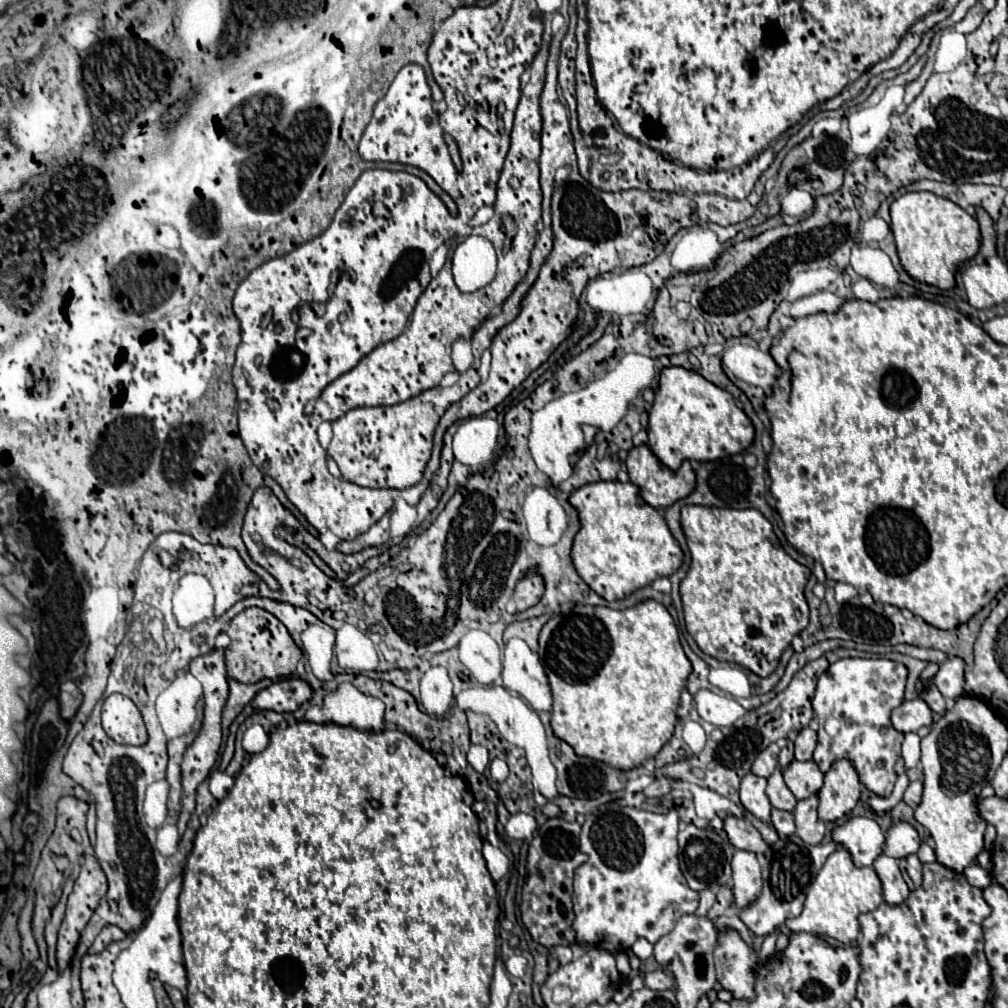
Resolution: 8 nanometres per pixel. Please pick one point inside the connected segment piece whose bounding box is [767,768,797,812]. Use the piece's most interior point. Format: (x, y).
(781, 797)

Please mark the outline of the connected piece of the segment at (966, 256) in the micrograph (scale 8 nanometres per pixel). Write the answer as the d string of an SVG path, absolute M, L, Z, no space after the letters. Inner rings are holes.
M907 192L891 204L891 230L905 272L931 286L949 290L955 286L957 268L979 252L979 224L955 202L931 192Z

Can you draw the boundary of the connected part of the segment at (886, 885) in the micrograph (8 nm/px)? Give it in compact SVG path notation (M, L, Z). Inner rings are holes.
M881 854L875 860L873 866L875 866L875 872L881 878L881 884L883 884L883 900L887 904L891 904L891 906L903 904L905 898L907 898L907 894L909 894L909 888L907 888L903 876L901 876L897 860Z

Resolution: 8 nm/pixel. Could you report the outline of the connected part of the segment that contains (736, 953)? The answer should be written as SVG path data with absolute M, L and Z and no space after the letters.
M725 930L719 934L719 946L715 950L715 970L717 980L723 986L723 990L731 992L733 998L755 998L755 958L749 950L749 946L741 940L741 936L735 930Z

